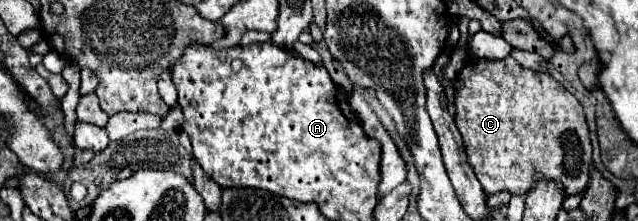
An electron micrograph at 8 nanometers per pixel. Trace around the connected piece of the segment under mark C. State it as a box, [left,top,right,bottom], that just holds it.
[454,56,592,196]

